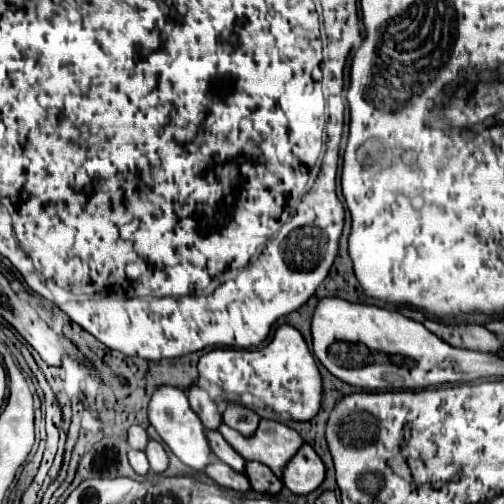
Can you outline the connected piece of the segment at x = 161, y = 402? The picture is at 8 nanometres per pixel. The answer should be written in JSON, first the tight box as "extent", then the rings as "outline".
{"extent":[148,386,212,472],"outline":[[[160,386],[148,406],[148,418],[152,422],[152,426],[156,428],[156,432],[160,434],[160,438],[168,444],[168,448],[190,468],[204,472],[206,466],[212,462],[212,450],[206,438],[206,428],[202,426],[198,414],[190,408],[188,398],[182,390],[172,388],[172,386]]]}

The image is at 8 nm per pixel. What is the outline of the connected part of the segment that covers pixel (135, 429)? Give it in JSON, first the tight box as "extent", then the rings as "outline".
{"extent":[128,426,148,450],"outline":[[[132,426],[128,430],[128,444],[134,448],[134,450],[144,450],[146,444],[148,444],[148,434],[144,428],[140,426]]]}

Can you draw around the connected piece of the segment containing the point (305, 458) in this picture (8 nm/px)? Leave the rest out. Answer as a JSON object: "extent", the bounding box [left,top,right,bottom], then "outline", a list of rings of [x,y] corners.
{"extent":[282,444,326,494],"outline":[[[304,444],[298,450],[298,456],[294,456],[294,460],[290,460],[290,464],[284,468],[282,482],[294,494],[310,494],[324,482],[324,478],[326,468],[320,456],[310,444]]]}

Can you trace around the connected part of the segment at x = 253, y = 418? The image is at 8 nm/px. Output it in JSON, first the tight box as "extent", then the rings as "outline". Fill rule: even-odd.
{"extent":[222,402,260,436],"outline":[[[234,402],[226,404],[222,418],[224,418],[224,424],[238,430],[242,436],[252,436],[258,428],[258,422],[260,422],[260,416],[256,412],[248,410],[240,404],[234,404]]]}

